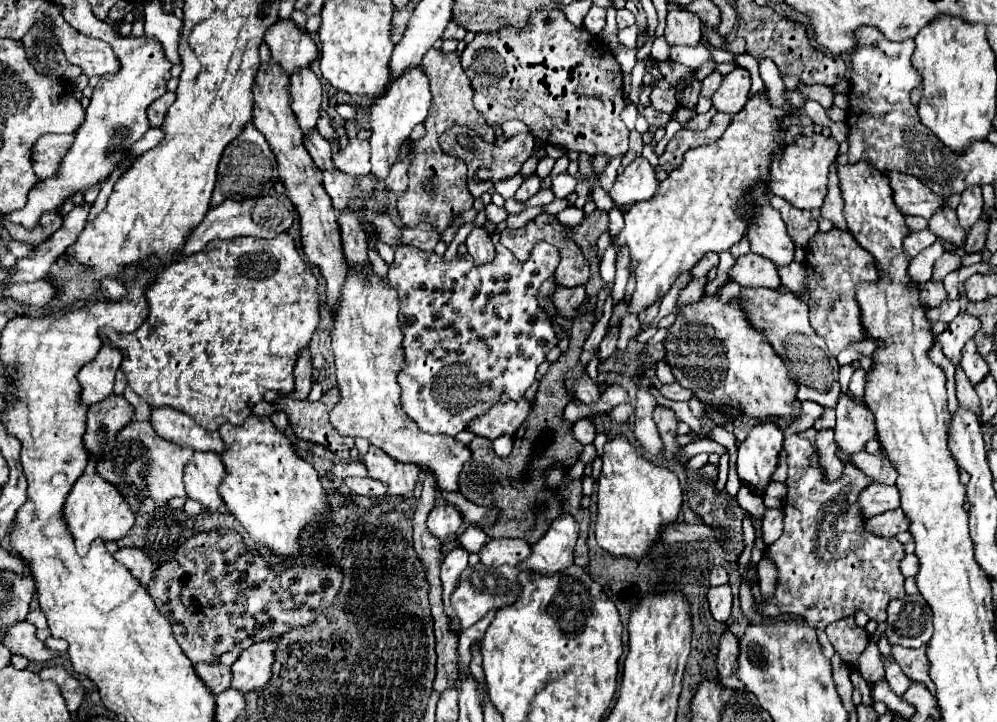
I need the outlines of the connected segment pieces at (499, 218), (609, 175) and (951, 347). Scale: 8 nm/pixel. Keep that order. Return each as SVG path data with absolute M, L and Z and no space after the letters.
M487 204L485 212L487 212L487 220L493 222L493 224L499 224L499 222L503 222L507 218L507 212L503 208L495 206L495 204Z
M623 156L613 158L613 160L609 162L609 166L607 166L607 170L599 176L599 184L601 184L605 190L609 190L611 184L613 184L613 180L617 178L617 168L621 166L621 158L623 158Z
M961 312L949 326L945 332L941 332L937 336L943 354L951 360L951 364L957 368L959 360L961 360L961 348L965 346L967 340L971 340L975 336L975 332L979 330L981 322L975 316L969 316L965 312Z

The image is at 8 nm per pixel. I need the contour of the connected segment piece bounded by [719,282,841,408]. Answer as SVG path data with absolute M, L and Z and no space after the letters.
M727 282L721 290L719 296L725 300L737 298L741 300L751 324L763 332L769 338L769 344L773 350L785 360L793 382L797 384L797 398L817 402L827 408L835 408L841 388L839 388L839 378L837 378L837 358L825 348L823 340L813 332L809 324L809 308L807 304L789 294L789 292L779 292L779 290L767 290L767 288L741 288L737 282Z

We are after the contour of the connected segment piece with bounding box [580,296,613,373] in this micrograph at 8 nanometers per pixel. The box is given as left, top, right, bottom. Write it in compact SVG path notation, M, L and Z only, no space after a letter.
M609 296L609 298L607 298L607 302L605 302L603 306L602 317L595 323L591 334L589 334L583 346L583 350L580 356L580 362L582 363L582 365L584 365L584 373L586 373L586 367L591 360L591 357L597 351L603 337L608 330L608 325L612 317L612 311L613 302L611 302L611 296Z

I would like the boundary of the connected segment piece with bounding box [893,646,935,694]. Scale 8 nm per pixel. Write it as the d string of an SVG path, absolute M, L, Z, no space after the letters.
M893 646L893 658L911 680L925 684L929 688L929 692L935 694L933 682L929 678L929 660L925 654L925 646L917 648L917 650L913 650L913 648L905 650L901 646Z

